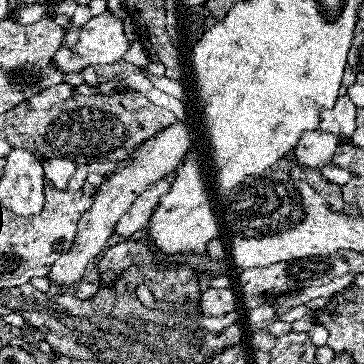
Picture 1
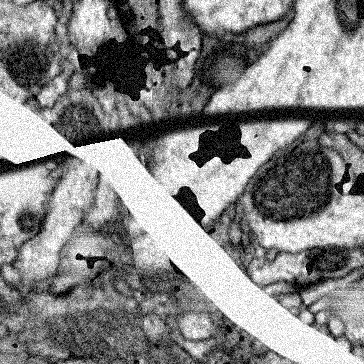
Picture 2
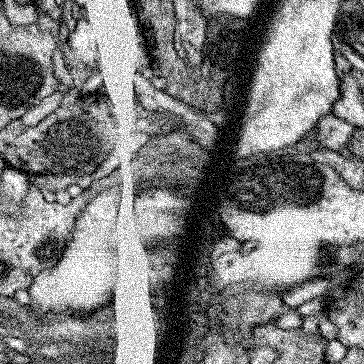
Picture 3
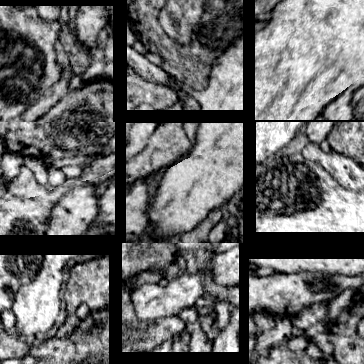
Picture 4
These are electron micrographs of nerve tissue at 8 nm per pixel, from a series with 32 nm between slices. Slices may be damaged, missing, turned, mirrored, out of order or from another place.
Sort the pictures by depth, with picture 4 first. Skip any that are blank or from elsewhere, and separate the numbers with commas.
4, 3, 2, 1

